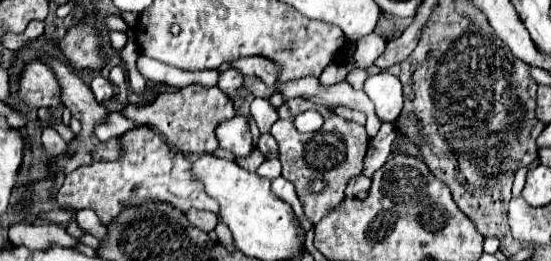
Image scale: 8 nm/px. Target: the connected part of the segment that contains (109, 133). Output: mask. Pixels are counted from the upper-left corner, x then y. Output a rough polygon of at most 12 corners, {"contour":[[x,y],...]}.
{"contour":[[111,113],[107,123],[95,127],[99,141],[123,135],[137,127],[123,113]]}

